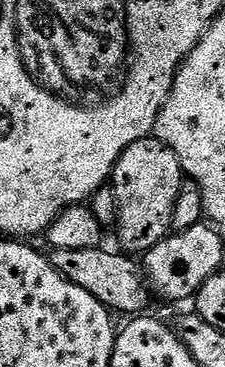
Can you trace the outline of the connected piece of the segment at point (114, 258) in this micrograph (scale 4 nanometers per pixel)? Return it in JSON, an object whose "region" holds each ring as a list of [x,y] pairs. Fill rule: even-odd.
{"region":[[[104,249],[52,250],[50,254],[52,266],[58,272],[62,272],[62,276],[66,276],[66,280],[70,280],[70,284],[78,284],[78,288],[86,288],[86,292],[90,292],[90,296],[94,296],[94,300],[98,300],[113,315],[143,315],[147,311],[144,309],[148,306],[148,294],[150,295],[150,287],[143,265],[127,253],[115,254],[112,250]]]}

